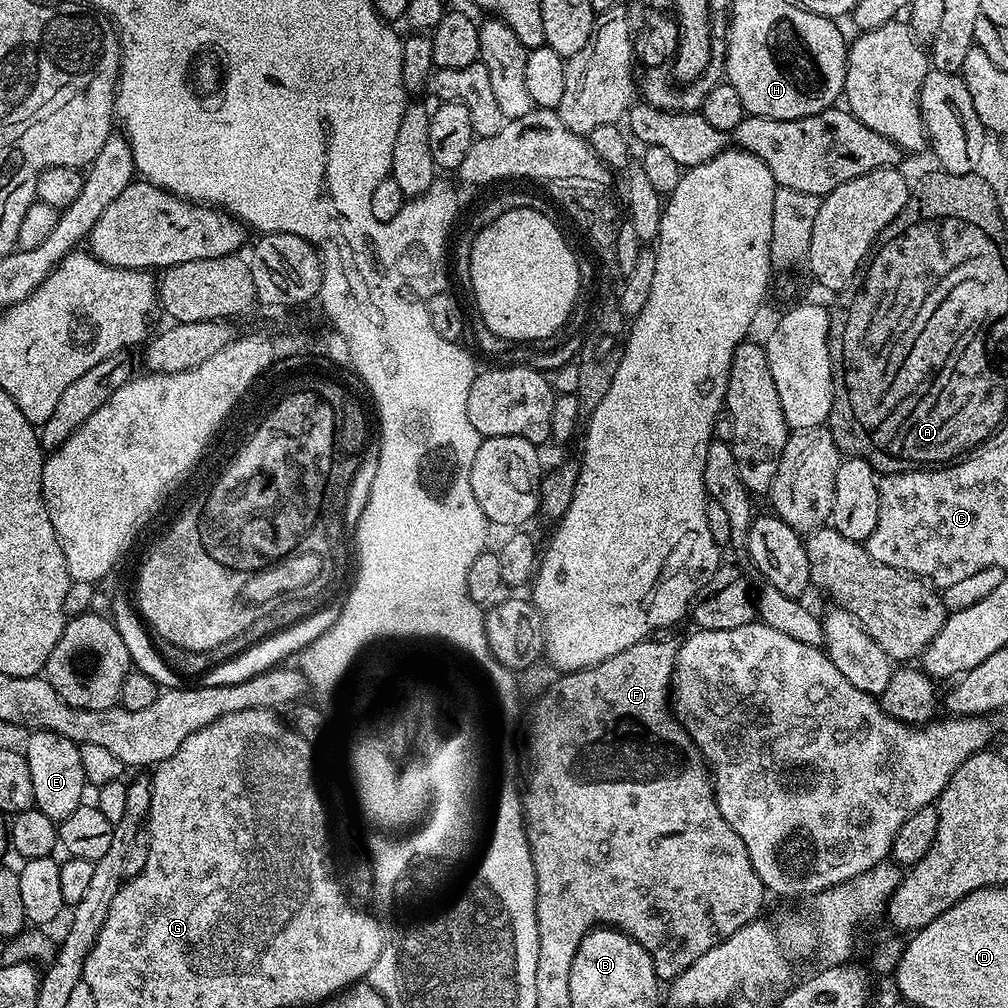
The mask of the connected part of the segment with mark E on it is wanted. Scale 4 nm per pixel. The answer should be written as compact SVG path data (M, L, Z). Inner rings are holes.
M32 732L29 737L28 745L23 745L22 751L30 766L30 779L34 782L34 806L59 822L74 814L74 810L78 810L78 806L86 800L80 745L70 738L62 738L62 734L57 732Z

